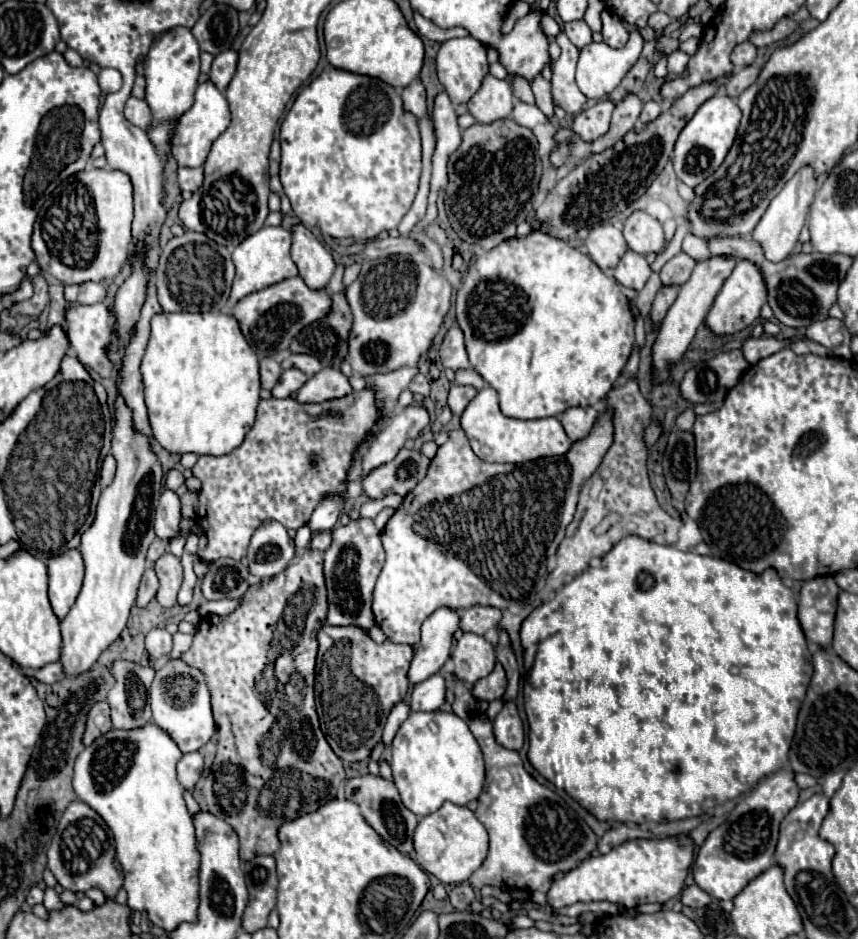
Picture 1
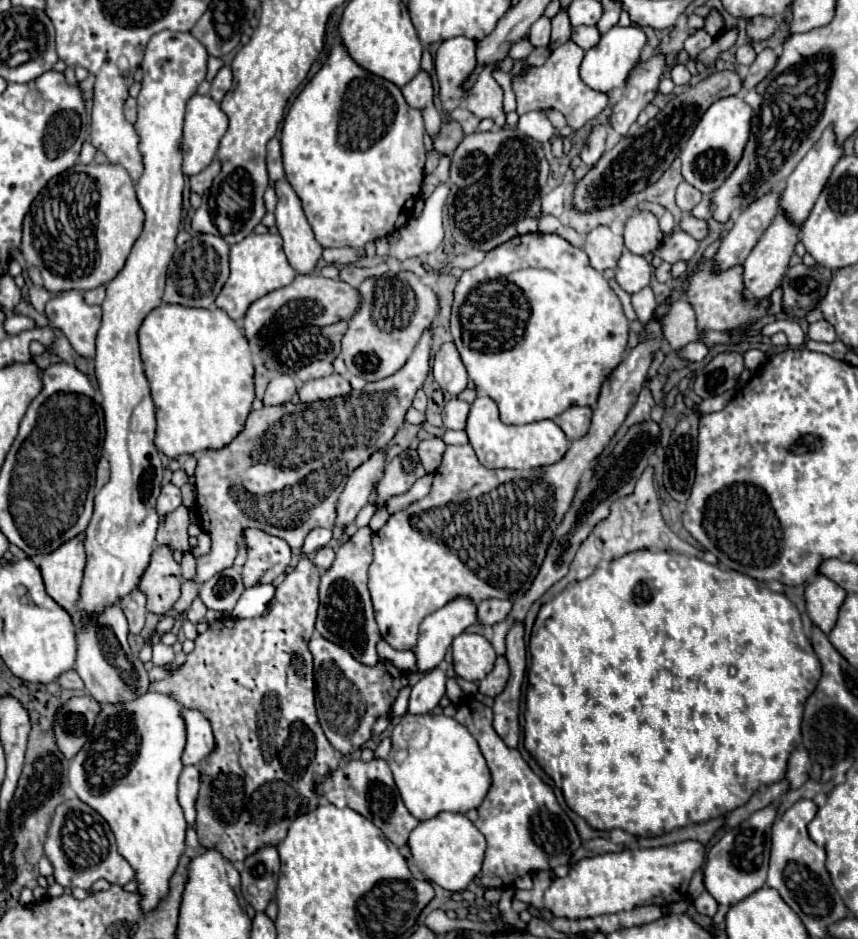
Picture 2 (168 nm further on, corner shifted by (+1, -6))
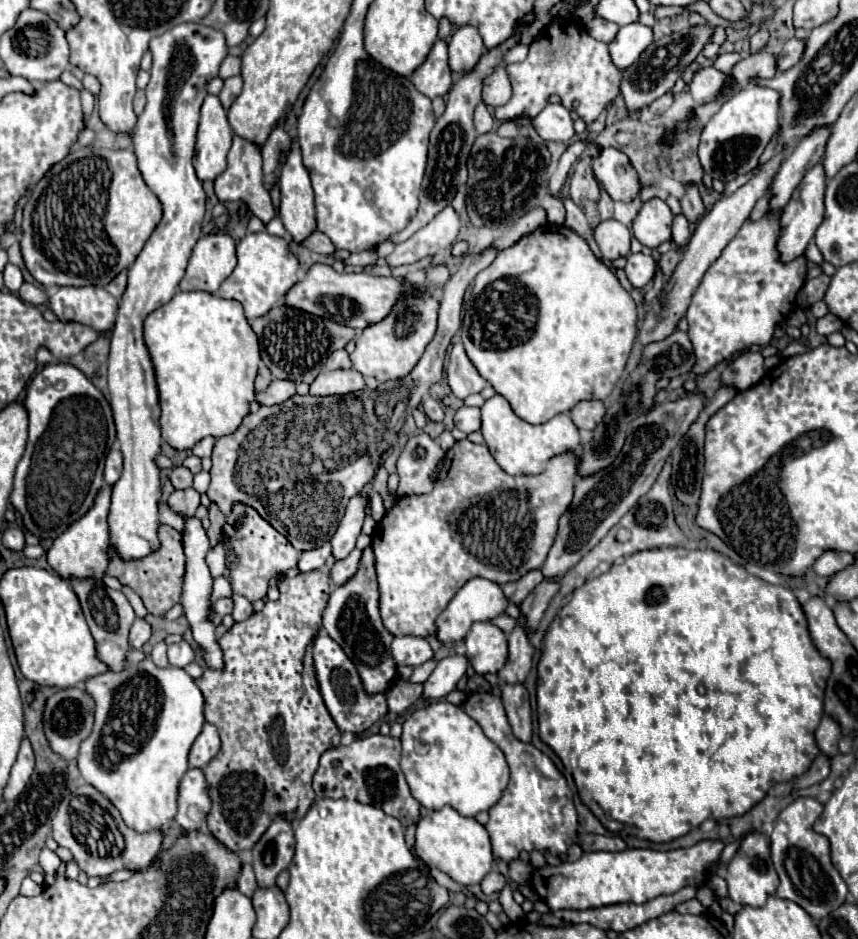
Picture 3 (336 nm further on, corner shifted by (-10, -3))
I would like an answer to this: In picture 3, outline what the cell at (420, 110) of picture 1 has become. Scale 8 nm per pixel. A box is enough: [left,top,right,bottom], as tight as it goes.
[412,40,452,100]

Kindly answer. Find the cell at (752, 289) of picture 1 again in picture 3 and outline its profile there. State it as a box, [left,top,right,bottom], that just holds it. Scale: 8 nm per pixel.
[776,164,826,264]

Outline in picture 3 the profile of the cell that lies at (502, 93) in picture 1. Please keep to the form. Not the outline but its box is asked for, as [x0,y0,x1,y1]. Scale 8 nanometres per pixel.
[482,66,512,108]

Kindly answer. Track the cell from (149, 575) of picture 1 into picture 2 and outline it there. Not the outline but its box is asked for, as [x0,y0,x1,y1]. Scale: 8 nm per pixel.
[121,591,147,635]

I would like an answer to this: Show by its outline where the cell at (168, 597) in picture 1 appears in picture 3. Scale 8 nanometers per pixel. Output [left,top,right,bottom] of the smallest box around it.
[106,524,186,616]

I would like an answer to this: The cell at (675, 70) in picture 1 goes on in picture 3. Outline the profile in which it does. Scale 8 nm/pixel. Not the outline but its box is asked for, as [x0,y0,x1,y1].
[690,68,728,104]

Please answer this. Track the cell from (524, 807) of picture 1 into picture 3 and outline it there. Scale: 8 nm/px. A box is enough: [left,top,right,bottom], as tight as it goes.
[462,692,578,864]

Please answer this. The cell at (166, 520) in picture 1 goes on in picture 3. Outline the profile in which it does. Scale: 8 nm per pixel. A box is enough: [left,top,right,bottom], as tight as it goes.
[170,466,192,490]

